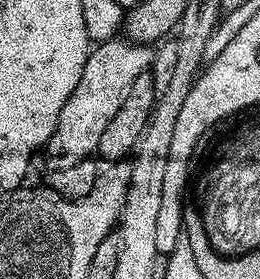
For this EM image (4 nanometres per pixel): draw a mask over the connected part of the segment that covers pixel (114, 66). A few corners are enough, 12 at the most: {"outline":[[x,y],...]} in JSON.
{"outline":[[129,38],[91,47],[84,74],[46,143],[47,169],[76,166],[132,82],[151,45]]}

